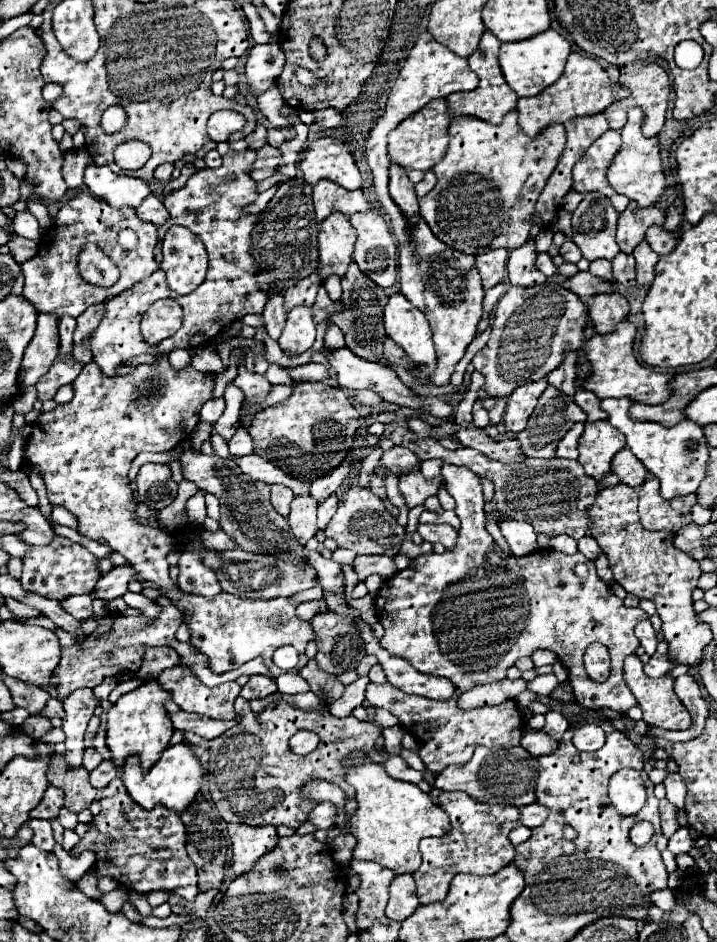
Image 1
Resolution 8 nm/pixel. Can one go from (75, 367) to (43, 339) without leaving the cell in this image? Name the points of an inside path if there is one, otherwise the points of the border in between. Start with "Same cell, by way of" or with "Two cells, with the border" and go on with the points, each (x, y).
Two cells, with the border (35, 387), (40, 378), (52, 367), (52, 364), (59, 355)

